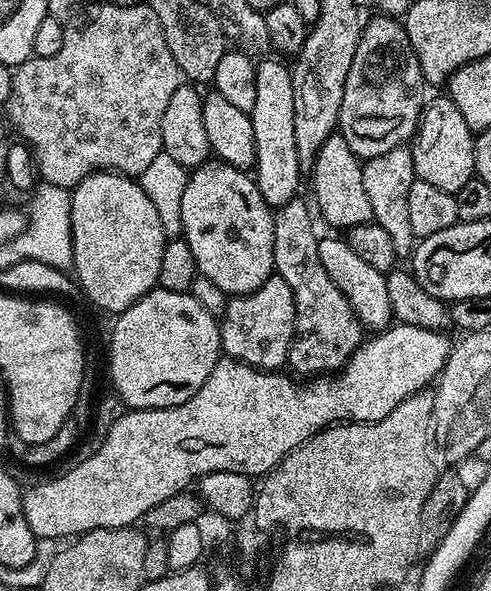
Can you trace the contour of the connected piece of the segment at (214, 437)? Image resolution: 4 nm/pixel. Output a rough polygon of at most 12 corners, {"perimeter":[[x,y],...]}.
{"perimeter":[[398,323],[298,385],[220,356],[23,493],[36,538],[126,529],[213,471],[262,478],[385,419],[453,341]]}

